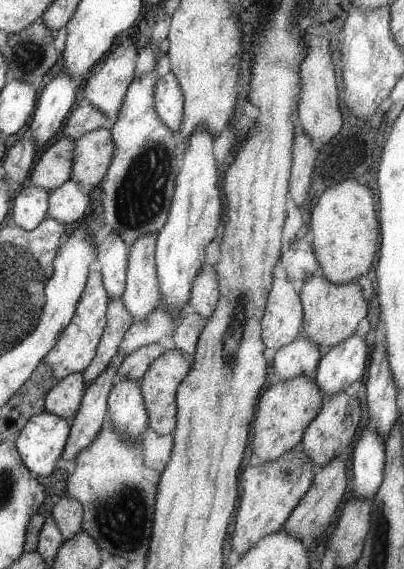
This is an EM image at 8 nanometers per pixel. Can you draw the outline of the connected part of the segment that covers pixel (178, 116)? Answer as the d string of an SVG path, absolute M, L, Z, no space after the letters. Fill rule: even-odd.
M172 72L160 77L160 85L156 85L156 109L160 109L160 117L172 125L172 131L178 132L183 124L183 112L186 108L182 87Z

